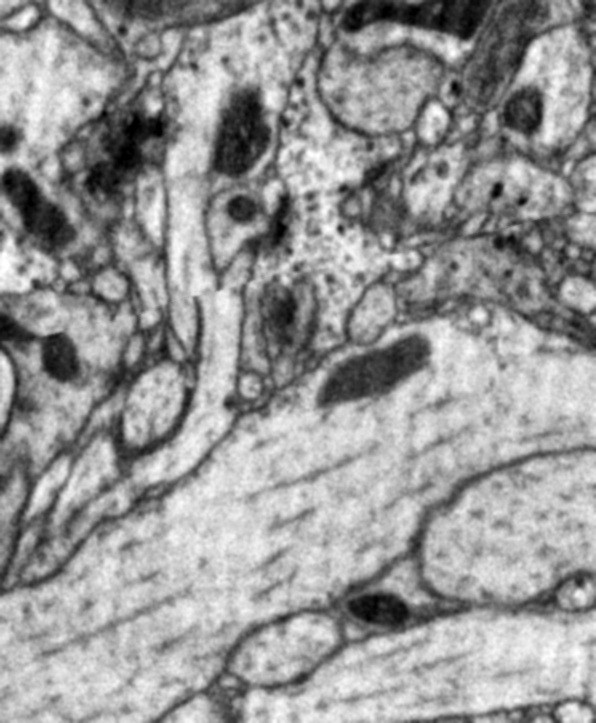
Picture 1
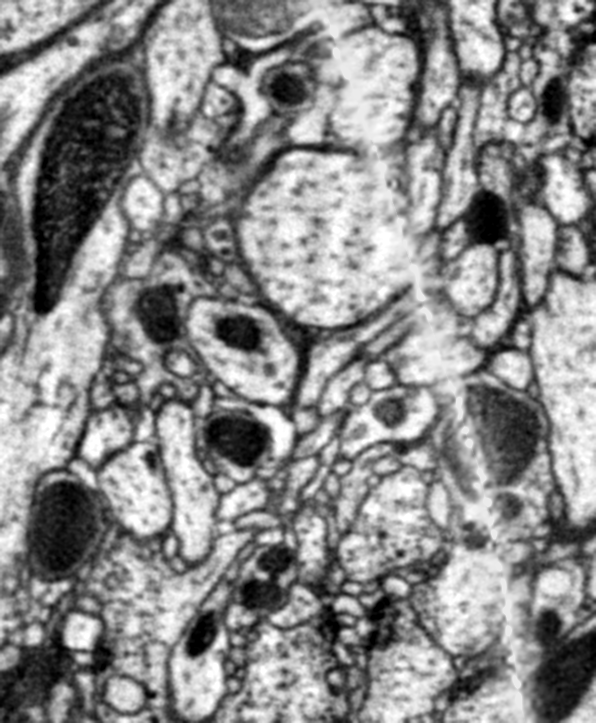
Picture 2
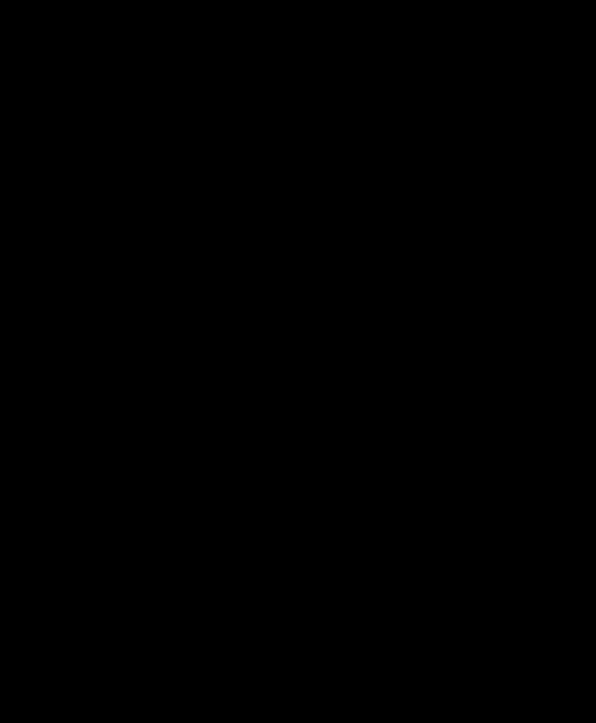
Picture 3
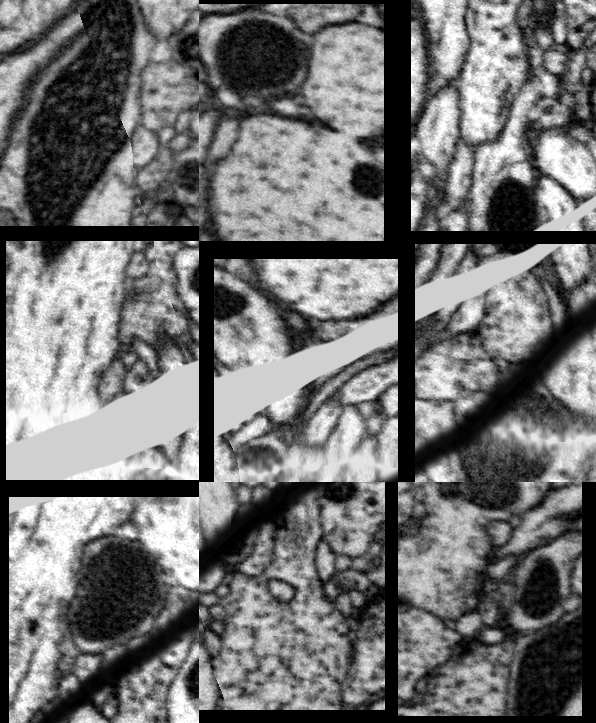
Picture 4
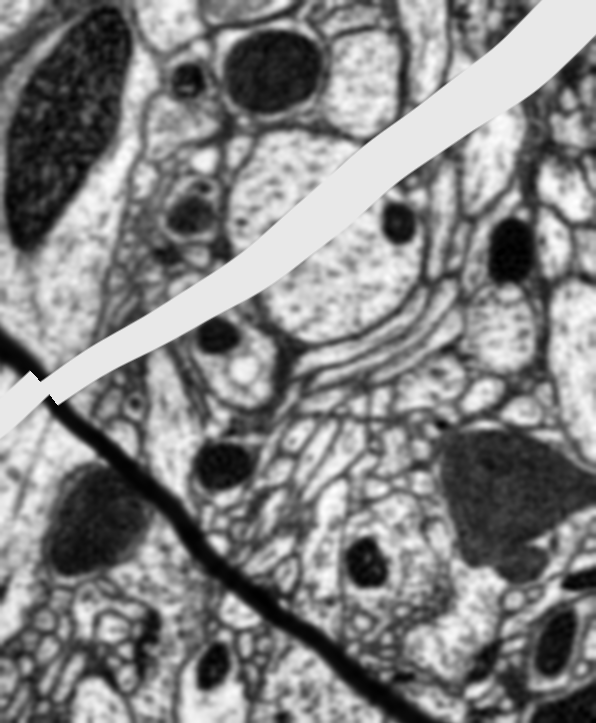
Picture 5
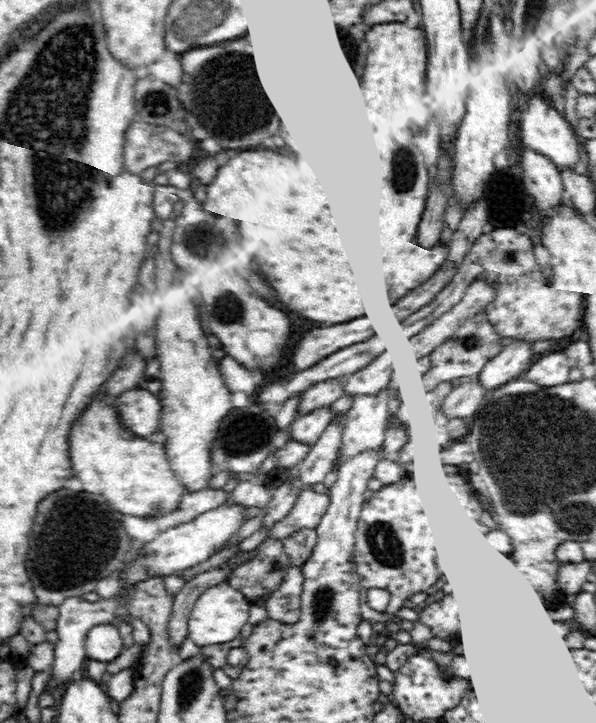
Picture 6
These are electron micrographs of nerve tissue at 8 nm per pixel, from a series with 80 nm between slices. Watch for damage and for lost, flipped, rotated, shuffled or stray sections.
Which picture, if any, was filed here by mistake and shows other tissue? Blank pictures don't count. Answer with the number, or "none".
1

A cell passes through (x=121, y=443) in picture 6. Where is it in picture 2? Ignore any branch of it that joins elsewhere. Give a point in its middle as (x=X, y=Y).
(x=134, y=480)

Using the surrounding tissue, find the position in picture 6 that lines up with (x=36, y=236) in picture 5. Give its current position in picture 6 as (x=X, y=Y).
(x=62, y=243)

